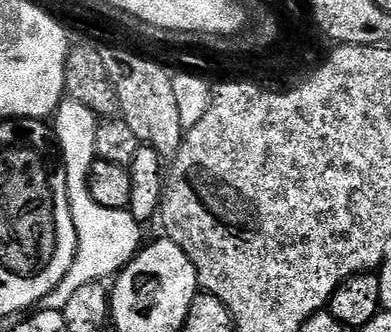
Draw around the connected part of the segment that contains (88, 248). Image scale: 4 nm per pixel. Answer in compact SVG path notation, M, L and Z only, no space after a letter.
M71 99L61 101L54 114L54 122L56 121L54 141L64 162L70 215L74 219L74 231L78 235L78 247L74 255L74 263L70 271L66 271L66 279L62 279L62 283L58 283L58 287L54 287L54 291L50 291L50 295L46 295L46 299L42 302L43 308L50 311L64 310L66 303L70 303L71 296L79 288L95 281L103 282L104 277L115 278L142 248L141 222L136 221L134 215L127 209L98 207L98 203L94 203L94 195L90 195L88 190L88 172L98 160L94 147L97 120L94 111Z

